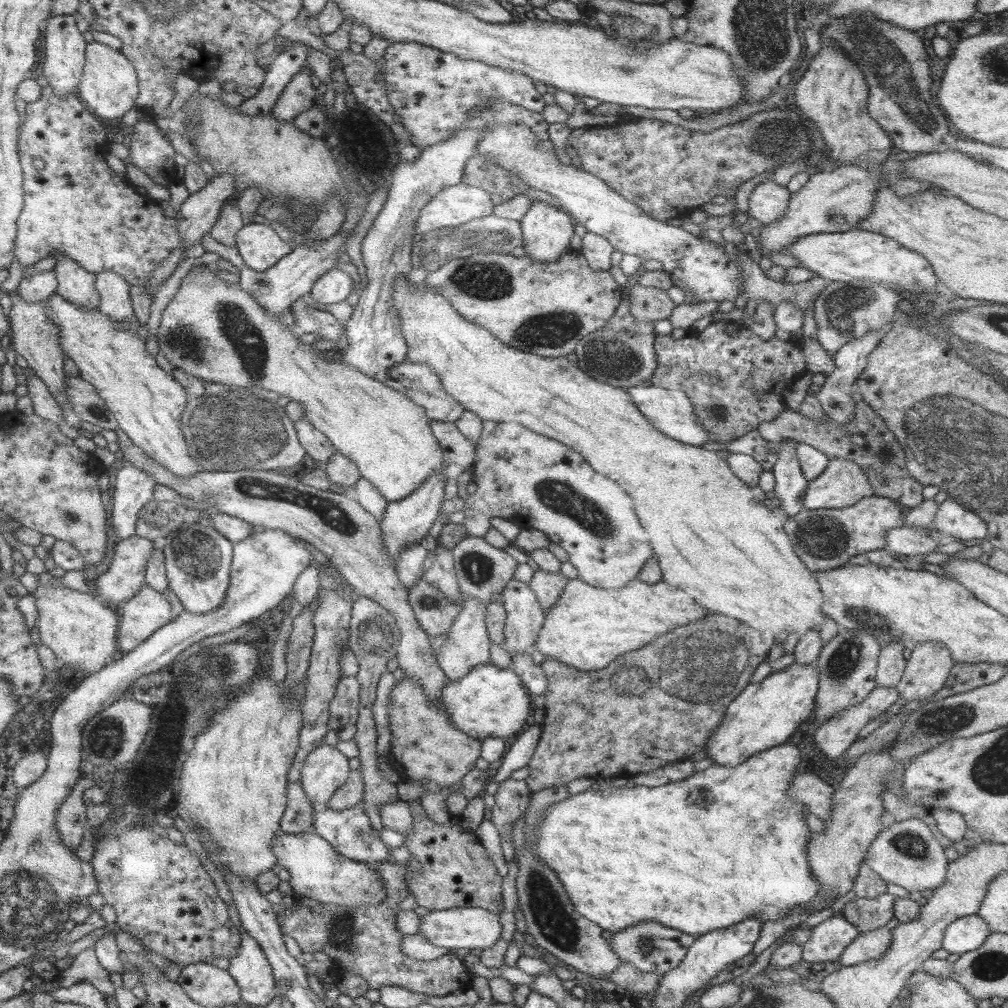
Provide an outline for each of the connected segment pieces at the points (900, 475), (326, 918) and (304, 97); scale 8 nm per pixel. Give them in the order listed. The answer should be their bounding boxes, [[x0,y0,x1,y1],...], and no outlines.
[[757,399,924,508],[273,857,473,997],[271,62,316,122]]

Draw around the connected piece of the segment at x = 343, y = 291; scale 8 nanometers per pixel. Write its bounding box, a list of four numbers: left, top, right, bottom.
[311,268,353,304]

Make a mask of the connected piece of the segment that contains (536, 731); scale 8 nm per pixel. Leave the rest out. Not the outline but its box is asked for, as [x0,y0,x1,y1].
[492,725,541,783]

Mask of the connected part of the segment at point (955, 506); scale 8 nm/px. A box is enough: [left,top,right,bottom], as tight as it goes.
[934,499,987,541]

